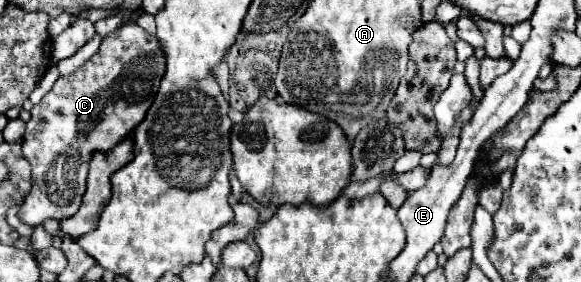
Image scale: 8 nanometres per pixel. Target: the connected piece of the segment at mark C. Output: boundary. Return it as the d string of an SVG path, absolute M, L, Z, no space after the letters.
M127 21L127 23L123 23L115 33L103 37L103 43L101 43L99 51L97 51L89 61L85 61L75 73L65 75L65 77L59 77L59 79L55 81L53 89L41 99L39 105L35 105L35 107L31 109L31 121L27 123L27 129L25 129L25 135L23 135L23 155L25 155L25 159L27 159L27 161L31 163L31 167L33 167L33 187L31 187L31 191L27 193L27 197L23 199L21 209L19 209L19 217L21 217L23 223L27 223L27 225L31 225L31 227L37 227L37 225L41 225L41 223L47 221L47 219L59 219L59 221L61 221L61 219L67 219L67 217L71 217L71 215L77 213L77 209L79 209L79 205L81 205L81 197L83 197L83 193L85 193L85 179L87 179L87 169L89 169L89 161L91 161L93 153L95 153L95 151L109 151L109 149L113 149L121 139L125 139L125 137L145 119L147 109L151 107L151 103L153 103L153 99L155 99L155 95L157 95L157 91L159 91L159 81L161 81L161 77L165 75L165 63L167 63L167 61L165 61L165 53L163 53L163 49L161 49L157 37L155 37L155 35L149 35L147 31L143 31L135 21Z

